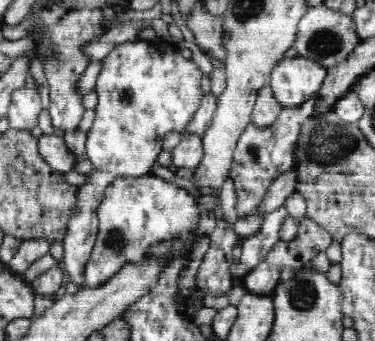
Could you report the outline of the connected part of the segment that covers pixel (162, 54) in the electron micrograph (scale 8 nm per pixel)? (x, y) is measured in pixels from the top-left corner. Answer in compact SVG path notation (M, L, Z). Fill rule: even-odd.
M127 38L111 46L111 50L97 62L99 72L95 78L95 108L93 108L93 124L86 134L86 158L91 162L91 173L82 186L77 186L74 204L70 207L70 214L65 224L65 234L61 240L64 246L64 262L66 263L70 279L80 284L85 262L95 244L99 228L99 206L107 188L116 182L117 178L139 178L152 174L153 166L158 162L159 153L164 150L164 139L167 134L186 134L189 123L202 105L201 89L202 73L192 59L184 58L175 42L165 42L161 38L156 40L138 40Z

